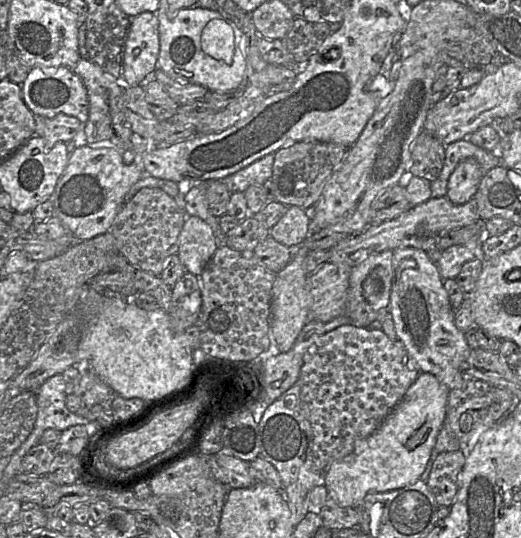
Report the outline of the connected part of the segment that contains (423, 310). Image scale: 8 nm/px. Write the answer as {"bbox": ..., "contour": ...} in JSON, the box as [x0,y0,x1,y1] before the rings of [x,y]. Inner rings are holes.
{"bbox":[387,247,473,390],"contour":[[[411,247],[394,249],[392,286],[387,312],[392,317],[397,338],[404,344],[420,372],[433,374],[449,390],[452,390],[461,388],[466,379],[473,378],[463,374],[463,364],[467,360],[471,349],[466,342],[464,332],[460,331],[454,323],[455,310],[450,305],[443,280],[437,264],[429,259],[426,251]]]}

